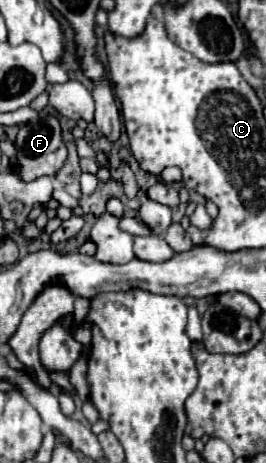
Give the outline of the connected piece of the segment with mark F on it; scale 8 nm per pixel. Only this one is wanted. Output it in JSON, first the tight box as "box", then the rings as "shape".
{"box":[16,114,66,180],"shape":[[[44,114],[40,120],[32,120],[20,126],[16,136],[18,148],[18,176],[22,180],[36,180],[40,176],[54,176],[66,160],[66,144],[62,140],[62,128],[54,114]]]}

